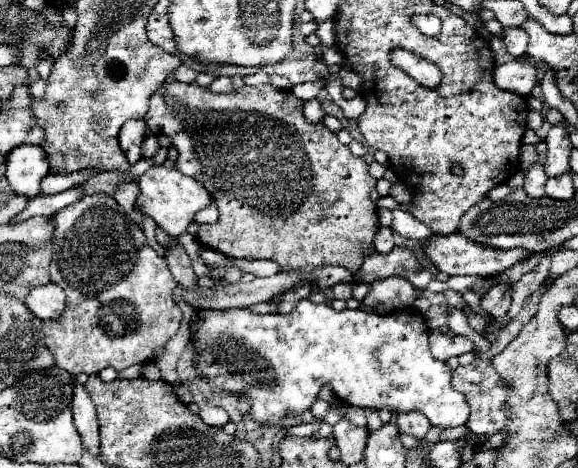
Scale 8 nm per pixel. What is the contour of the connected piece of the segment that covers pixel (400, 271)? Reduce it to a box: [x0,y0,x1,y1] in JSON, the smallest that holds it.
[358,247,434,287]

